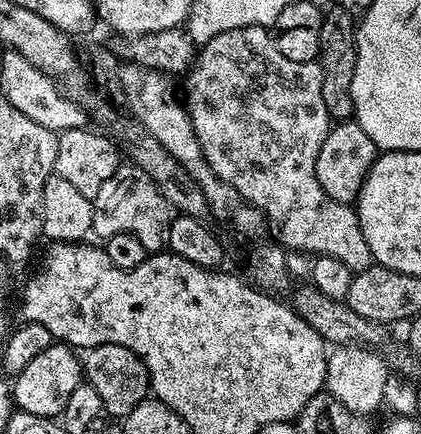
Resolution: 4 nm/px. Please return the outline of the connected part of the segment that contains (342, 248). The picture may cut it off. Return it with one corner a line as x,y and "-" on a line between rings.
248,25
223,31
204,42
185,79
189,118
211,171
215,171
223,183
235,187
242,199
269,220
278,237
274,238
286,250
298,249
308,255
330,257
346,265
352,273
371,268
375,262
367,239
363,239
356,208
335,203
335,199
319,187
315,175
319,147
323,147
323,139
327,139
331,128
327,103
323,101
320,60
295,63
295,59
287,59
287,55
279,51
276,36
266,26

